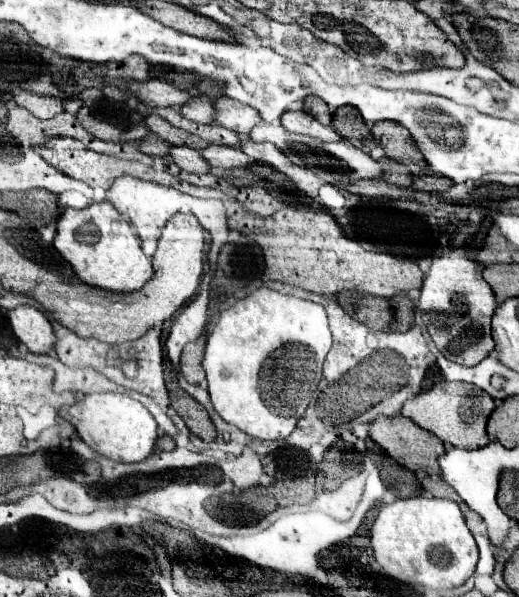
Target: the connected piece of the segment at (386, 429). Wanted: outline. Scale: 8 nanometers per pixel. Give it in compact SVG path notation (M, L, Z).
M378 415L374 421L370 421L370 431L368 431L370 439L380 445L396 463L404 465L406 469L410 471L420 471L424 469L424 473L428 475L438 475L440 469L438 469L438 455L442 455L442 441L424 431L422 427L418 427L414 421L410 421L408 417L384 417L384 415Z

